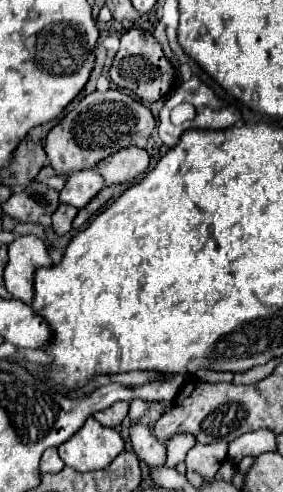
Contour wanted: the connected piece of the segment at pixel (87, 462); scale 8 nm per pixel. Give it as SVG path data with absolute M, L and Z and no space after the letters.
M87 418L79 434L59 446L59 456L65 460L65 466L79 472L93 472L107 468L123 450L125 442L117 430L101 426L95 418Z

